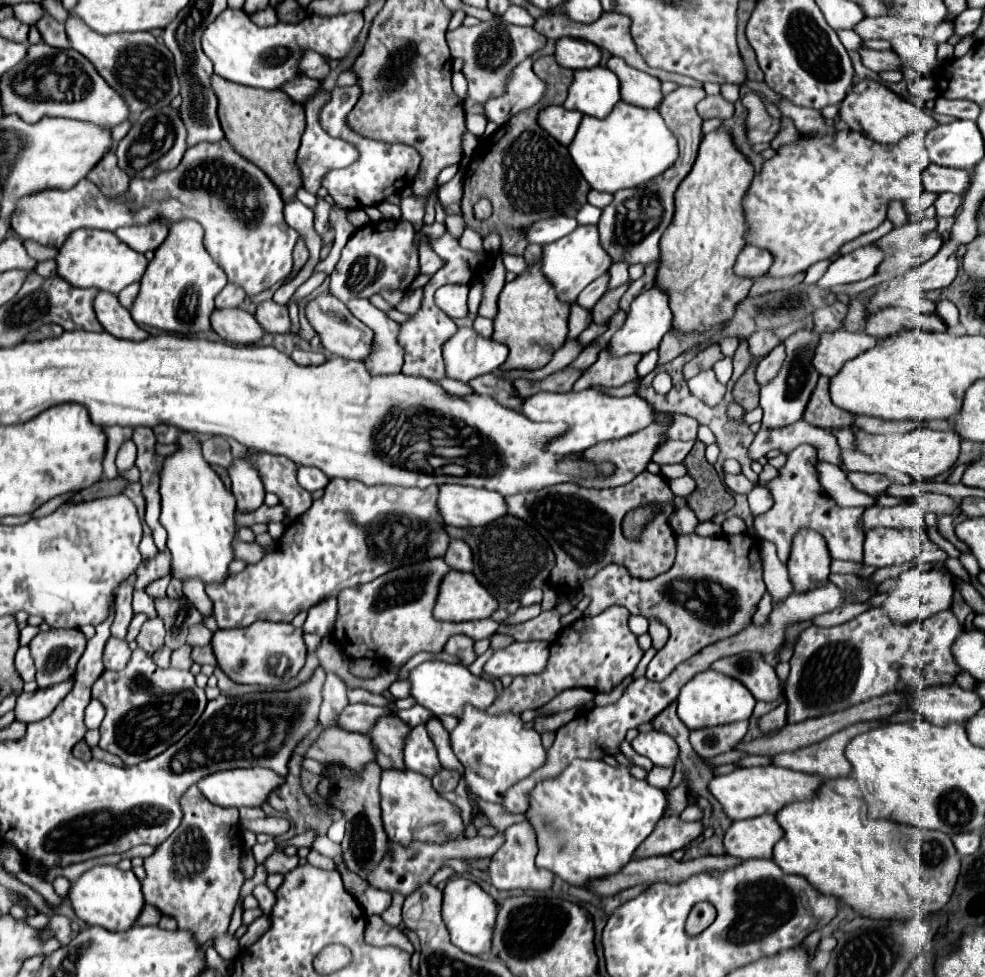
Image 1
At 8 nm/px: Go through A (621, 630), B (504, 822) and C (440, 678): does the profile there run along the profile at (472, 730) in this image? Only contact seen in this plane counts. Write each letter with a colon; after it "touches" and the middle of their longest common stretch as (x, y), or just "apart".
A: touches (502, 713)
B: touches (486, 802)
C: touches (473, 706)

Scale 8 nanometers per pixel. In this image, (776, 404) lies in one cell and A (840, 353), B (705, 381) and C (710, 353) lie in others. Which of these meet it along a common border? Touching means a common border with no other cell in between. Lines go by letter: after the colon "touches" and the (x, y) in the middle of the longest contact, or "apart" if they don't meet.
A: touches (812, 356)
B: apart
C: apart

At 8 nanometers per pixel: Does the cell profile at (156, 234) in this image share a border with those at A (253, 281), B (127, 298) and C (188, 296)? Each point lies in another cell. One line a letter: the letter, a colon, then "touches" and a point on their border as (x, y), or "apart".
A: touches (145, 223)
B: apart
C: touches (165, 237)

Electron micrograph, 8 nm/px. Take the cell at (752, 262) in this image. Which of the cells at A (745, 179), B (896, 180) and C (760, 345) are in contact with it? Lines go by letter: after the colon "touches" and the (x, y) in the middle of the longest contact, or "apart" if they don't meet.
A: touches (734, 264)
B: touches (766, 251)
C: apart

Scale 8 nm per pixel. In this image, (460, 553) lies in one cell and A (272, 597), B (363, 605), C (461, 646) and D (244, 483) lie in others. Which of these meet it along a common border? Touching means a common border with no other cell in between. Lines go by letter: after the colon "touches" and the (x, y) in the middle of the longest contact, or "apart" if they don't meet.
A: touches (448, 547)
B: touches (446, 563)
C: apart
D: apart

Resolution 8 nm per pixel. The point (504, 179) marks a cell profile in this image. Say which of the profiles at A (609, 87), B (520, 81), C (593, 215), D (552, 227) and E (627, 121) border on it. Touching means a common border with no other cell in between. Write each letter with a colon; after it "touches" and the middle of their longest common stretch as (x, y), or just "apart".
A: touches (568, 87)
B: touches (544, 90)
C: touches (579, 209)
D: touches (543, 219)
E: touches (578, 168)

